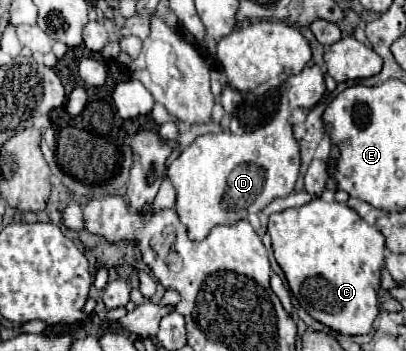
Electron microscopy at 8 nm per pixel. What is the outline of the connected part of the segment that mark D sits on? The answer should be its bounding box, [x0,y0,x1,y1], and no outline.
[168,67,324,239]

